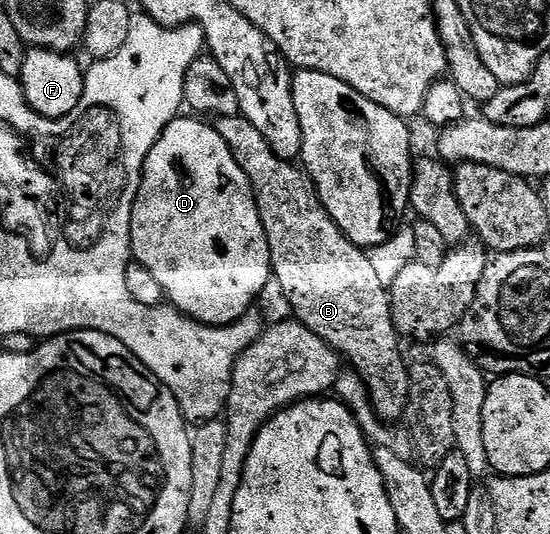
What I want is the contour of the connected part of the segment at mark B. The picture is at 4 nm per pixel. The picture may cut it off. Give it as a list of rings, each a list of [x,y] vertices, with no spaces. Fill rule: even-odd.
[[[242,115],[239,117],[221,117],[214,128],[222,139],[226,139],[226,147],[238,159],[238,167],[250,179],[252,193],[256,197],[256,212],[262,219],[262,227],[266,231],[266,243],[270,247],[272,260],[272,276],[282,283],[286,291],[286,299],[290,299],[295,320],[305,325],[314,335],[318,335],[337,353],[343,355],[353,370],[359,373],[368,387],[368,400],[376,414],[383,422],[396,421],[405,416],[410,391],[410,365],[404,362],[404,353],[400,350],[401,334],[396,331],[392,318],[392,298],[389,286],[374,271],[368,253],[361,249],[344,234],[337,218],[328,214],[326,206],[320,202],[314,186],[308,177],[299,169],[299,164],[282,161],[274,151],[270,151],[270,143],[262,139],[262,131],[254,127]]]

